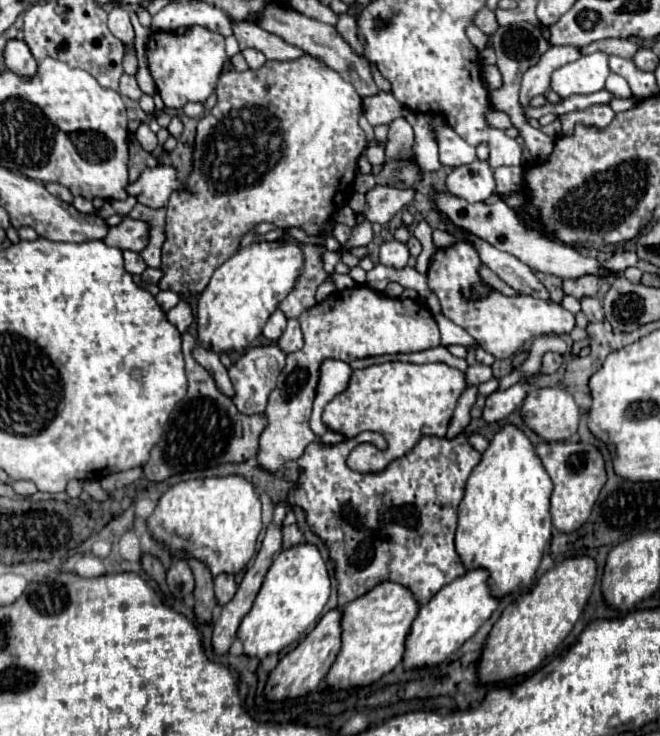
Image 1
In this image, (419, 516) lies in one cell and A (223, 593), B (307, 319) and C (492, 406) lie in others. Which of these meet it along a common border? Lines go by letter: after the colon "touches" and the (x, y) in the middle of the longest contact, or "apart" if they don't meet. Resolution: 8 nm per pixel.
A: apart
B: touches (305, 447)
C: apart

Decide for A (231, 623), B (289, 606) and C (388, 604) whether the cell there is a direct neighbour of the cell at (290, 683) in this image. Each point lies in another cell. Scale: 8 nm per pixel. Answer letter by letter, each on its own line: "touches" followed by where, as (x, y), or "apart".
A: apart
B: touches (311, 627)
C: touches (338, 650)

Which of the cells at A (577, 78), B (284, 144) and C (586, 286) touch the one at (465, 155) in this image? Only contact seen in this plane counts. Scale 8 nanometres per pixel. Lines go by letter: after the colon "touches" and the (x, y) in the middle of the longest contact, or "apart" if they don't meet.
A: apart
B: apart
C: apart

